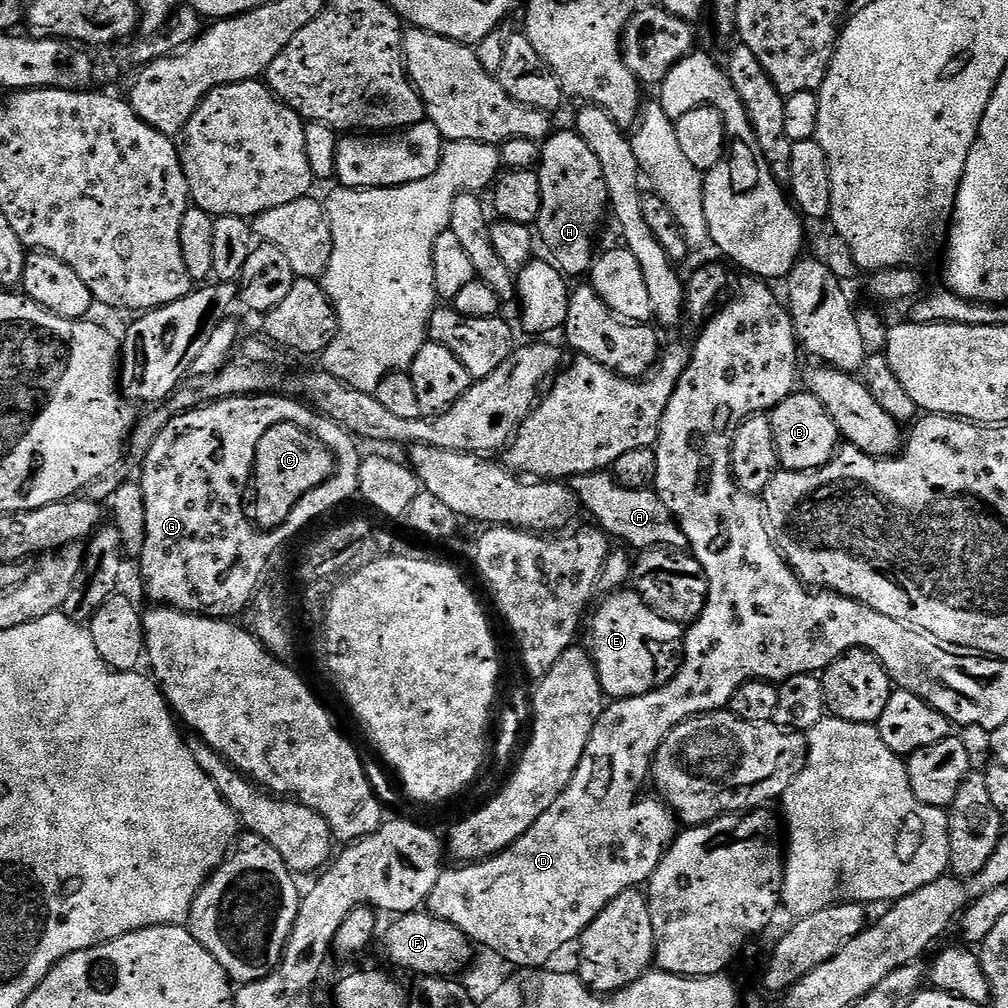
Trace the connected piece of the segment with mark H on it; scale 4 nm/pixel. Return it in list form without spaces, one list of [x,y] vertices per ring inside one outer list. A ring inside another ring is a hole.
[[[574,130],[553,131],[540,149],[538,165],[542,206],[534,225],[539,243],[549,252],[551,263],[555,264],[565,277],[587,277],[596,261],[596,235],[609,215],[606,178],[602,175],[602,162],[582,142]],[[540,231],[540,232],[539,232]]]

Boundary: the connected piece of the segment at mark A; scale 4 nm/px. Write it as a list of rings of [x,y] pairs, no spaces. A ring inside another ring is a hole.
[[[608,470],[571,477],[570,487],[578,498],[581,509],[585,513],[589,512],[596,519],[593,521],[603,528],[609,537],[616,539],[617,536],[618,539],[625,540],[629,549],[688,548],[688,539],[680,528],[680,523],[672,517],[672,511],[652,488],[630,490],[619,484]]]

